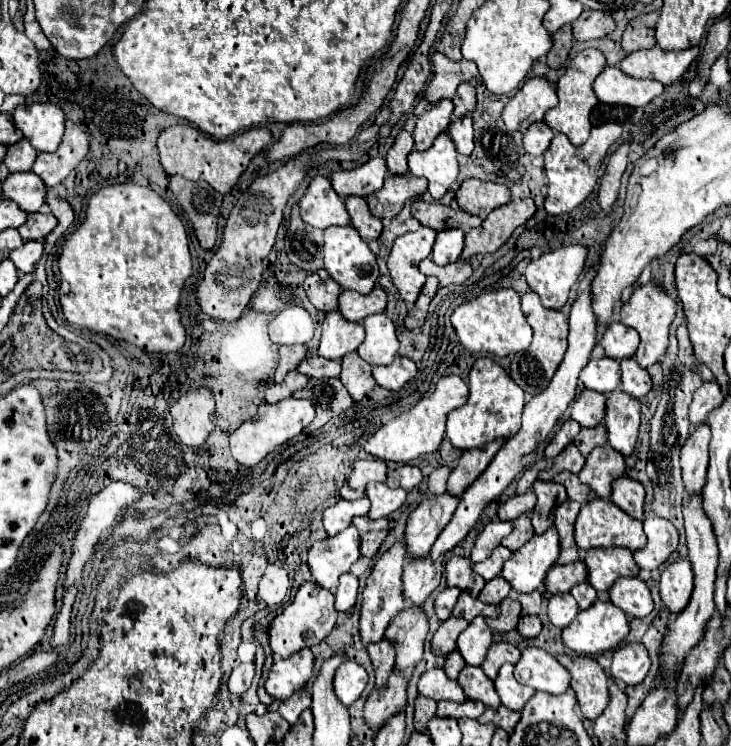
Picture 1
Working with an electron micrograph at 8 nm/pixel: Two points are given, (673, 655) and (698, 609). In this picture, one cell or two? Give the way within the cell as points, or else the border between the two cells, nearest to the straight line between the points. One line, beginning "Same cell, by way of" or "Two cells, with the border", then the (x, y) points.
Same cell, by way of (692, 631)

